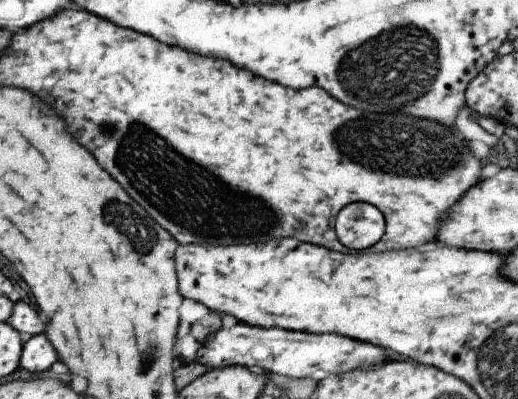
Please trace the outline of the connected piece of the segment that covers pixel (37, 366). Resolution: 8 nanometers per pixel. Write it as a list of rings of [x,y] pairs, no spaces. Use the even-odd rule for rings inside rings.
[[[43,334],[24,338],[20,369],[28,372],[45,372],[57,360],[59,360],[59,356],[57,356],[55,348]]]

